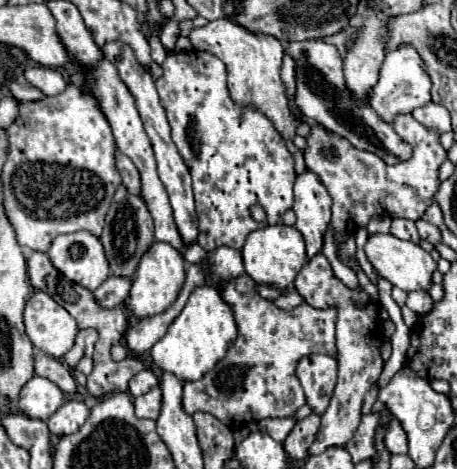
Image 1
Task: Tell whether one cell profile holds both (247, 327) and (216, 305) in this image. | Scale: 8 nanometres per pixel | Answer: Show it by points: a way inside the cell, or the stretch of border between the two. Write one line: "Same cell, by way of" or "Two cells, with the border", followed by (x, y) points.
Two cells, with the border (223, 359), (238, 337), (238, 325), (236, 324), (232, 306), (222, 298), (220, 286)

